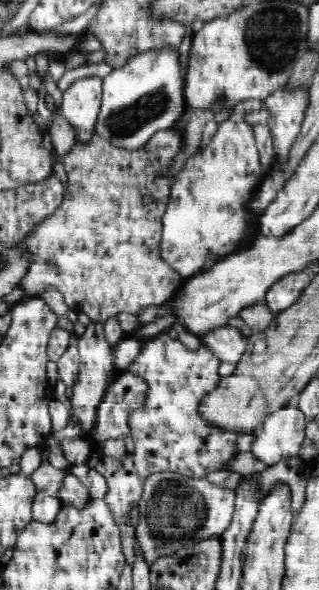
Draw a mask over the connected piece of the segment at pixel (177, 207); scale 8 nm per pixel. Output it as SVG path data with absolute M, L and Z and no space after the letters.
M233 108L222 116L222 123L208 146L199 148L192 157L188 157L182 171L169 184L169 199L161 219L159 243L161 257L167 265L182 279L192 279L210 265L215 266L224 258L245 249L258 233L259 215L252 210L252 203L256 201L265 177L253 129L240 120L240 108Z

